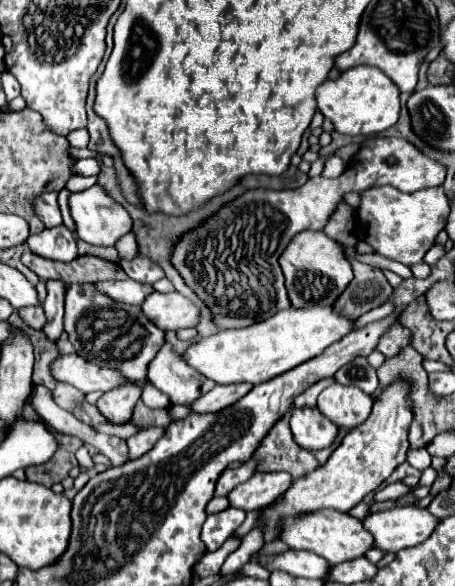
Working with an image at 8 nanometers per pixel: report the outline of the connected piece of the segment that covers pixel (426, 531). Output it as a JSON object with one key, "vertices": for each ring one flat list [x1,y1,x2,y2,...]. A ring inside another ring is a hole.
{"vertices":[[412,505,372,513,362,521,362,525,374,537,372,547,384,553,396,553,404,547,422,543,430,537,436,523,436,517,428,509]]}

